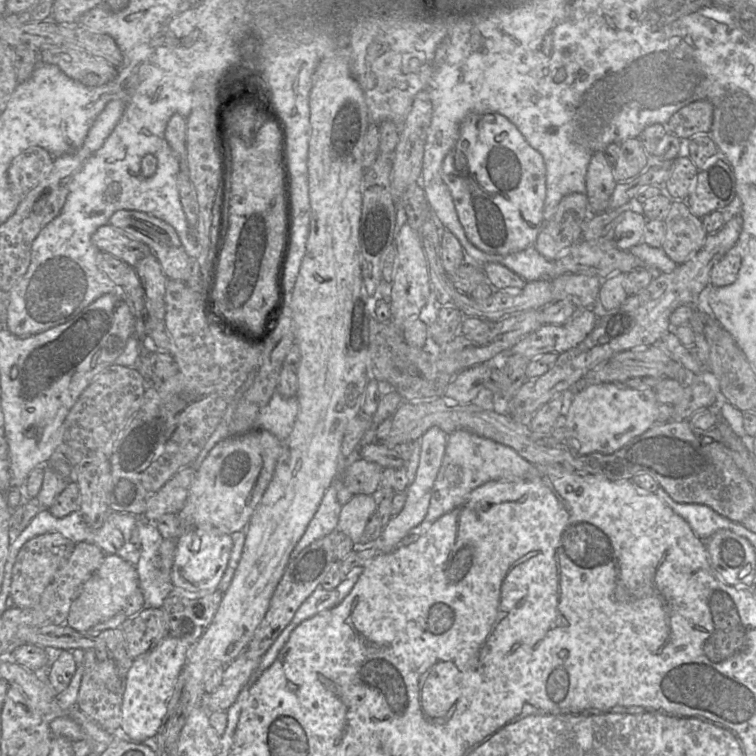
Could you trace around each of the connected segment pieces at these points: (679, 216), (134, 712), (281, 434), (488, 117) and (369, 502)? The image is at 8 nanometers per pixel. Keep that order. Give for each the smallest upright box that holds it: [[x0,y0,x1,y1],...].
[[661,200,708,265],[120,635,188,742],[255,392,298,442],[442,112,546,255],[338,495,377,546]]

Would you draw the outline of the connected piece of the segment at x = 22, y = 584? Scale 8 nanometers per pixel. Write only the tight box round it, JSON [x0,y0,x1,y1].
[9,533,75,609]

